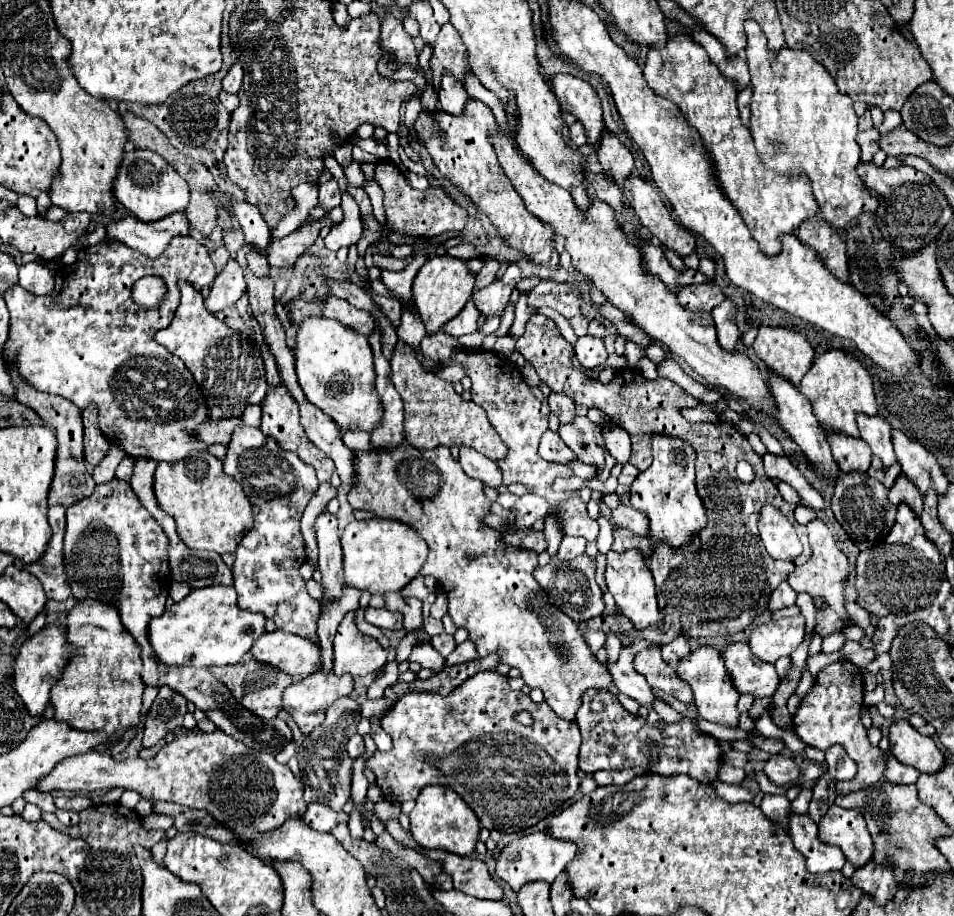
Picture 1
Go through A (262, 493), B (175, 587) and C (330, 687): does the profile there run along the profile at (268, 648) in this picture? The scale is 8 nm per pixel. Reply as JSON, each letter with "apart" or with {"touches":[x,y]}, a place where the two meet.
{"A":{"touches":[296,634]},"B":"apart","C":{"touches":[308,676]}}

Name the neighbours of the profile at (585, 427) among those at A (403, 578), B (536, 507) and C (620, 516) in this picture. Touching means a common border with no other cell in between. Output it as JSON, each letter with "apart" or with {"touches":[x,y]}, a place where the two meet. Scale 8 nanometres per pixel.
{"A":"apart","B":"apart","C":"apart"}

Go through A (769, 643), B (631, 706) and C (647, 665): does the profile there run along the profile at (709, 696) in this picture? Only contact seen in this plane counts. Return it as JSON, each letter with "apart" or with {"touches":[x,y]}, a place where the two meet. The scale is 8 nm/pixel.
{"A":"apart","B":"apart","C":{"touches":[685,681]}}

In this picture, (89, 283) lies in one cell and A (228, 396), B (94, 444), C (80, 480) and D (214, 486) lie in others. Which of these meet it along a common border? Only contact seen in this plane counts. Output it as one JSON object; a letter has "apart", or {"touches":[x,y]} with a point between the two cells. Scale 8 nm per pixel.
{"A":{"touches":[181,358]},"B":{"touches":[98,421]},"C":{"touches":[40,390]},"D":{"touches":[182,458]}}

